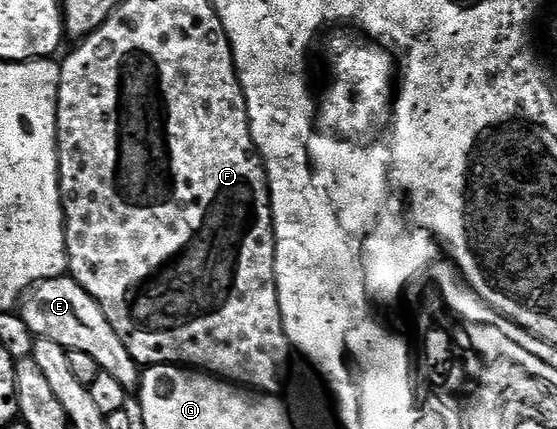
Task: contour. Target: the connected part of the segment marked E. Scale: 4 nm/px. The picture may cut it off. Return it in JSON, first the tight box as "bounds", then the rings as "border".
{"bounds":[20,274,140,390],"border":[[[69,274],[57,276],[35,284],[20,301],[20,315],[30,333],[37,339],[56,342],[59,346],[64,346],[67,352],[90,355],[91,358],[96,358],[100,371],[104,374],[112,374],[112,378],[116,378],[116,382],[120,382],[120,386],[124,386],[127,390],[137,389],[140,366],[134,361],[132,354],[128,354],[128,346],[124,346],[124,342],[120,342],[120,334],[116,334],[116,330],[112,330],[112,322],[108,322],[108,318],[104,318],[104,310],[100,310],[100,306],[92,298],[92,294],[88,294],[88,290],[84,290],[78,285],[73,276]]]}

